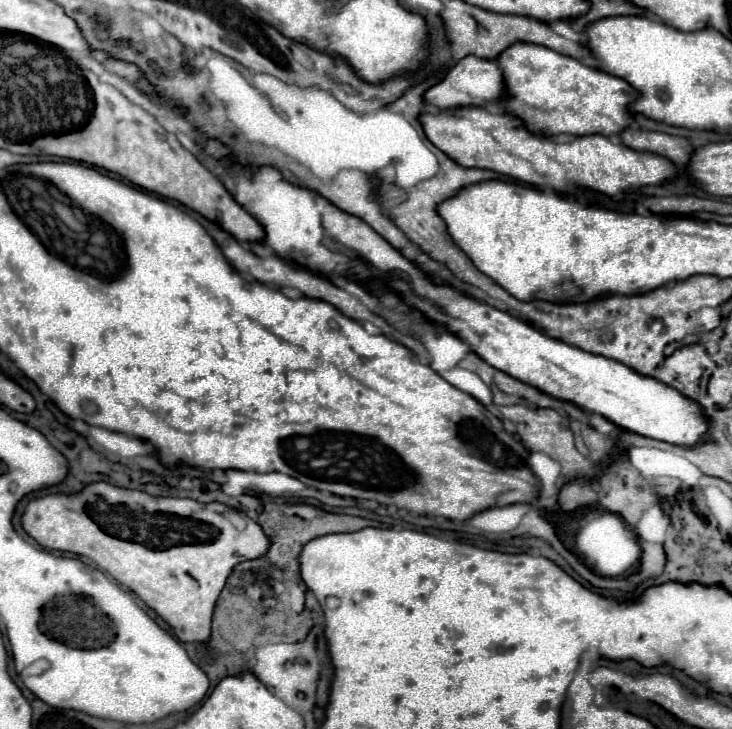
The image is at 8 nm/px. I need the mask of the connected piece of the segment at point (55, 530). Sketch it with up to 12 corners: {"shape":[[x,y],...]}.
{"shape":[[92,482],[22,528],[94,560],[180,642],[210,638],[266,534],[232,508]]}

